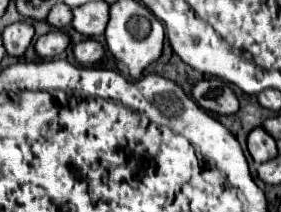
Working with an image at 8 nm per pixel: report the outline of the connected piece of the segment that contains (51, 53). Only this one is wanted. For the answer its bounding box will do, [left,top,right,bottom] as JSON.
[34,29,72,59]

